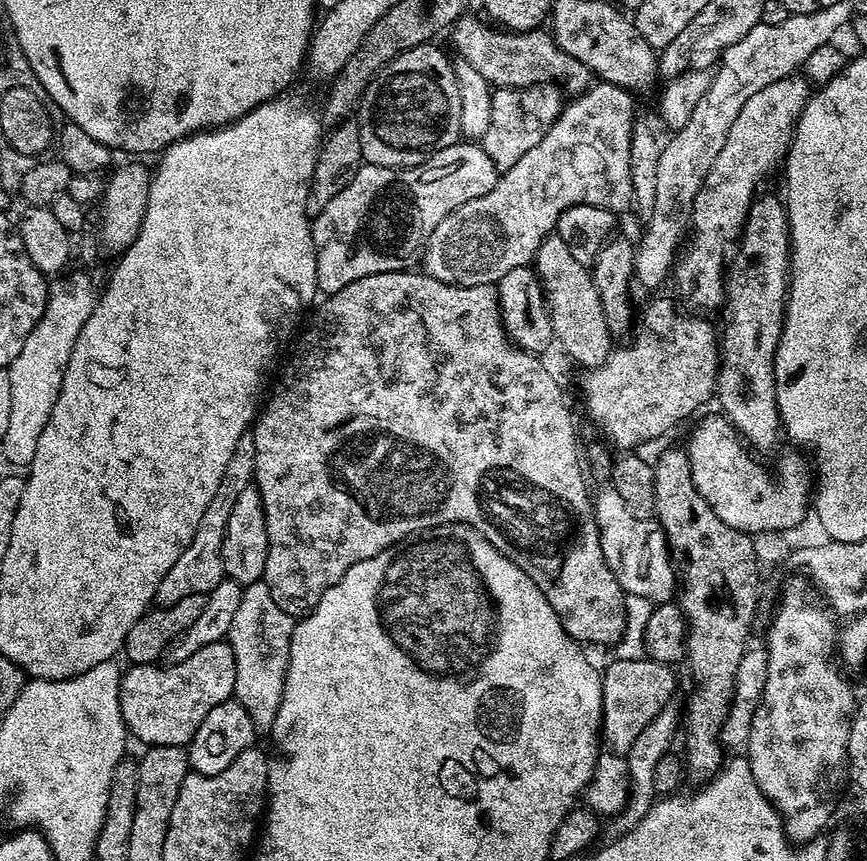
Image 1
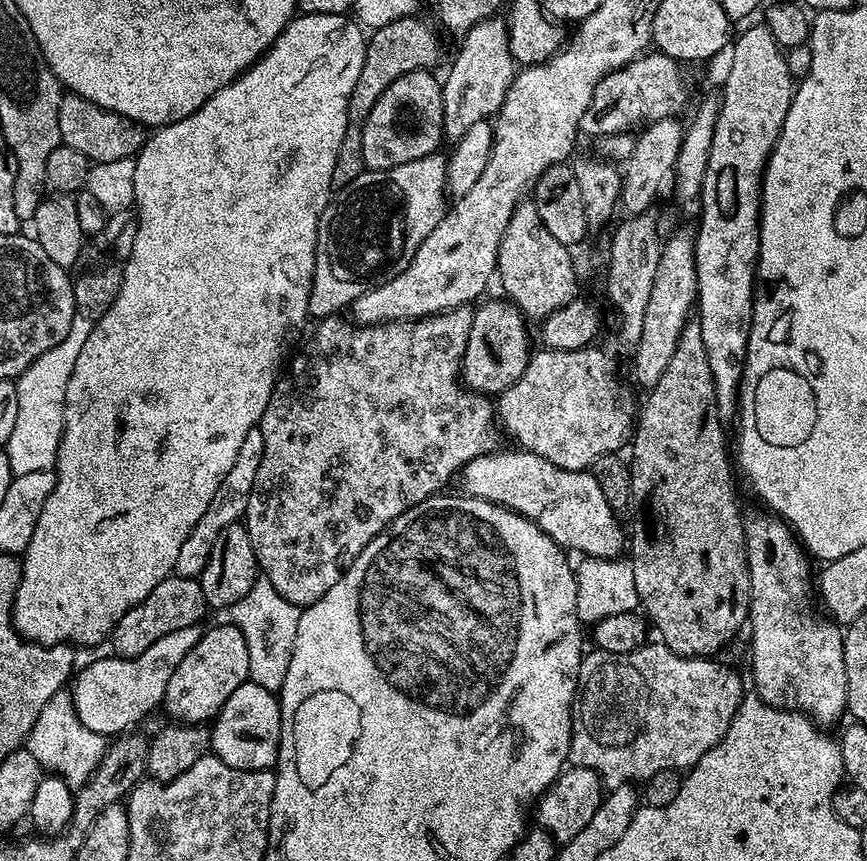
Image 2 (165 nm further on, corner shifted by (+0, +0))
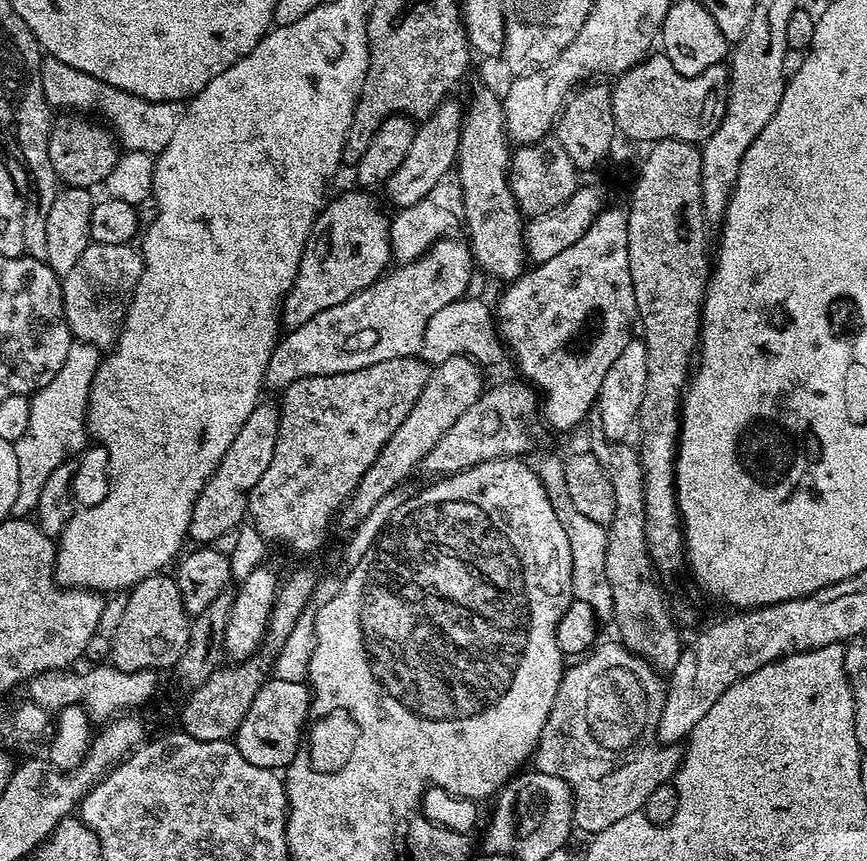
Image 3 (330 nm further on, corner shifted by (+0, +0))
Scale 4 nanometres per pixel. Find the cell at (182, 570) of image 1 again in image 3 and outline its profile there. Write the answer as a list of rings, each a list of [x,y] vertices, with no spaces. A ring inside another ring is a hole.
[[[261,402],[246,418],[242,430],[238,430],[234,442],[230,442],[230,450],[222,458],[216,472],[208,479],[202,494],[194,502],[194,510],[190,518],[188,535],[197,545],[211,545],[222,534],[235,532],[248,516],[248,495],[254,486],[258,486],[258,478],[270,466],[270,458],[274,458],[274,442],[278,438],[278,422],[280,409],[275,403]]]

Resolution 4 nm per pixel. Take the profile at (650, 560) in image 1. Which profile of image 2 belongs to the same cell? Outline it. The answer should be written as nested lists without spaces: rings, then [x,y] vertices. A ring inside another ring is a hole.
[[[514,448],[512,452],[503,452],[503,450],[497,450],[493,453],[488,453],[486,455],[480,455],[478,458],[472,459],[464,468],[462,468],[458,474],[458,484],[462,486],[461,491],[468,496],[478,497],[480,500],[494,501],[495,504],[500,504],[506,508],[511,509],[514,512],[519,513],[520,515],[526,517],[528,520],[532,520],[536,525],[539,526],[542,531],[547,534],[547,536],[555,541],[557,545],[561,548],[574,552],[574,550],[584,556],[594,556],[602,557],[604,559],[615,559],[619,557],[623,552],[621,552],[623,546],[625,549],[626,546],[626,534],[622,532],[622,528],[618,522],[619,517],[615,513],[612,507],[609,505],[609,502],[606,500],[606,496],[602,493],[602,488],[598,484],[598,480],[593,471],[584,469],[582,471],[568,471],[562,470],[561,467],[554,466],[549,459],[542,458],[541,455],[536,455],[533,452],[525,452],[523,449]]]

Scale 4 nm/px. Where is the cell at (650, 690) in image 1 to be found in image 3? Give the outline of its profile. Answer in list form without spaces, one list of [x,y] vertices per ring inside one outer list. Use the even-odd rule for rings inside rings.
[[[620,642],[597,643],[573,664],[576,664],[573,668],[572,665],[565,667],[564,677],[560,680],[550,718],[546,718],[546,726],[534,753],[534,768],[542,774],[554,774],[570,786],[573,825],[579,831],[581,828],[587,834],[595,834],[626,818],[626,814],[641,811],[646,798],[654,794],[656,787],[669,783],[675,777],[682,752],[675,744],[648,748],[654,744],[654,722],[662,714],[666,691],[661,673],[652,664]],[[628,747],[632,747],[632,753],[628,760],[624,760],[624,751]]]

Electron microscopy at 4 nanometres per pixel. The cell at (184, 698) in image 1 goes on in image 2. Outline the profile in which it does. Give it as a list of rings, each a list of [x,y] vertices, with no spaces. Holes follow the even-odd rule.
[[[231,622],[216,624],[201,635],[198,646],[182,658],[178,670],[174,670],[166,686],[162,703],[163,710],[169,712],[171,719],[188,726],[200,726],[211,721],[222,710],[226,698],[238,690],[248,678],[250,654],[246,650],[246,638],[242,630]]]

